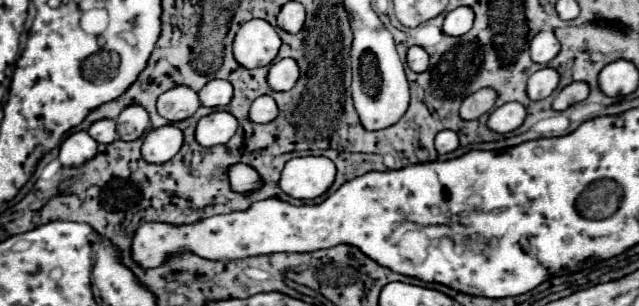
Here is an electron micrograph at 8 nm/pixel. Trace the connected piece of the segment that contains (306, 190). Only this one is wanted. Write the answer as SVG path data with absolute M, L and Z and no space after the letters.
M296 157L286 163L280 177L280 189L294 199L316 199L328 191L336 167L326 157Z

